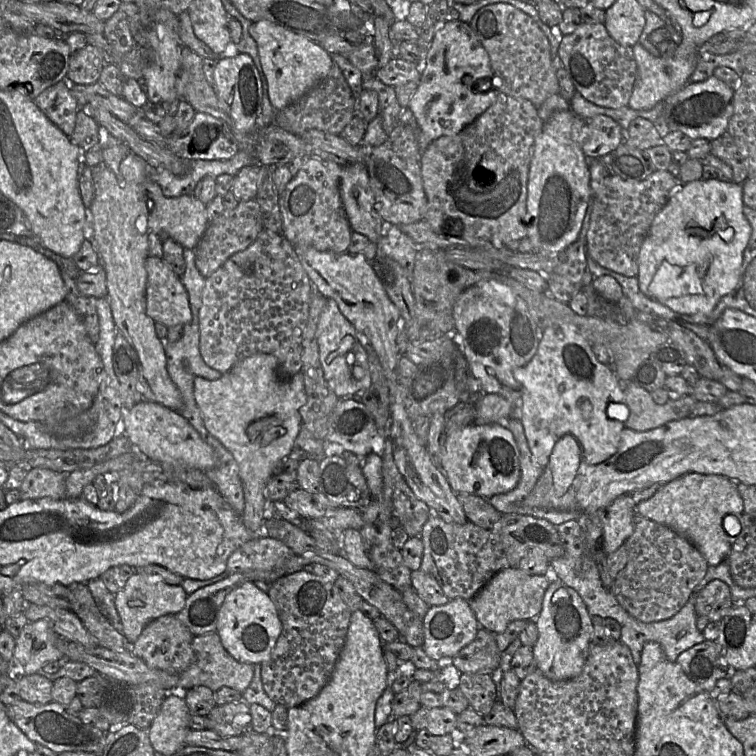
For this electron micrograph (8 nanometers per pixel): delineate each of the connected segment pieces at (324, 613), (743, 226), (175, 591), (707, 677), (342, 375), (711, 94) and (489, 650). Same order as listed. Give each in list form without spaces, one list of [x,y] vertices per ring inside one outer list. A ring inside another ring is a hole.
[[[303,569],[276,579],[267,595],[277,610],[281,633],[269,659],[261,663],[262,686],[271,700],[288,709],[314,698],[330,679],[345,643],[352,612],[334,591],[332,583]]]
[[[700,179],[682,184],[655,216],[638,257],[640,290],[671,310],[688,315],[710,314],[719,300],[738,284],[743,254],[752,229],[743,214],[742,185],[733,181]]]
[[[133,574],[115,594],[115,607],[121,619],[123,635],[133,645],[149,622],[163,615],[178,613],[184,607],[186,597],[187,593],[180,585],[168,584],[160,576]]]
[[[704,640],[683,651],[676,663],[685,675],[701,689],[709,692],[717,680],[730,677],[732,669],[725,666],[715,641]]]
[[[332,298],[327,300],[327,304],[319,317],[316,336],[324,377],[335,394],[342,398],[358,393],[360,390],[367,390],[371,385],[371,377],[367,367],[367,353],[362,346],[364,337],[341,313],[338,304]]]
[[[715,76],[702,82],[688,82],[666,98],[658,126],[662,131],[680,131],[691,140],[703,138],[712,141],[727,131],[728,122],[733,114],[734,92]]]
[[[480,628],[472,642],[462,648],[451,660],[461,673],[481,673],[491,675],[500,667],[501,651],[495,634]]]

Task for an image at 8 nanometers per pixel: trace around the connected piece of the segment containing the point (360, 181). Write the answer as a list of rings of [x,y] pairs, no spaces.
[[[364,163],[342,166],[340,194],[351,229],[377,244],[383,219],[375,210],[374,194]]]

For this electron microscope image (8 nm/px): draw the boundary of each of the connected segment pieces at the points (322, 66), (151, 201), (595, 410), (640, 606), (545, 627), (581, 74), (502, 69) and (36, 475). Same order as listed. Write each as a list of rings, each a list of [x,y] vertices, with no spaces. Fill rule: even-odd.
[[[268,20],[252,22],[249,33],[257,45],[270,102],[275,111],[294,103],[324,79],[332,65],[331,54],[318,42],[293,33]]]
[[[128,153],[121,161],[117,173],[114,173],[103,162],[92,167],[93,201],[89,211],[94,220],[95,251],[100,265],[106,274],[107,296],[117,332],[123,334],[135,349],[139,358],[140,392],[143,398],[158,403],[174,411],[180,411],[183,399],[179,389],[171,380],[167,371],[167,357],[164,341],[157,337],[155,321],[146,313],[147,272],[145,260],[148,256],[150,234],[166,233],[184,248],[194,249],[210,222],[205,204],[193,194],[175,198],[164,196],[161,187],[149,176],[150,166],[133,153]]]
[[[556,323],[545,328],[534,357],[527,365],[515,368],[513,377],[521,385],[522,395],[511,417],[520,419],[533,459],[539,466],[548,465],[553,446],[565,434],[572,435],[579,442],[582,457],[589,464],[601,463],[616,453],[624,423],[609,418],[606,408],[610,402],[624,403],[623,385],[611,370],[596,359],[592,344],[573,325]]]
[[[640,516],[634,518],[634,531],[625,541],[628,559],[613,580],[612,593],[634,618],[645,623],[674,616],[696,592],[708,563],[688,539],[669,527]]]
[[[552,569],[545,576],[550,580],[547,587],[542,609],[536,617],[535,624],[538,638],[533,646],[537,669],[552,681],[566,681],[581,674],[592,642],[592,616],[578,592],[556,577]]]
[[[581,23],[573,33],[561,36],[558,57],[575,89],[586,100],[612,109],[628,105],[637,76],[633,49],[616,42],[604,24]]]
[[[493,3],[480,8],[469,25],[489,56],[494,72],[493,87],[500,94],[527,99],[539,108],[547,98],[559,93],[559,83],[549,40],[532,17],[510,4]]]
[[[43,467],[29,469],[19,489],[20,500],[44,497],[55,500],[65,498],[67,474]]]

